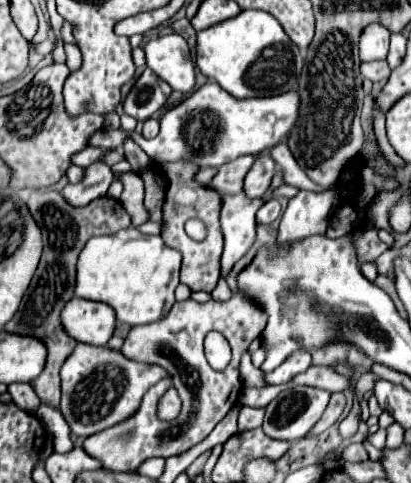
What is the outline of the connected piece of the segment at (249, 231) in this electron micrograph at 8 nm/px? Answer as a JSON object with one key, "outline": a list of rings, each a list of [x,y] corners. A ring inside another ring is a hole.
{"outline":[[[245,155],[231,163],[225,163],[223,167],[217,169],[217,175],[207,185],[209,189],[221,195],[221,231],[225,239],[225,247],[221,255],[221,275],[225,275],[233,267],[233,263],[247,253],[247,249],[255,239],[255,213],[263,205],[263,199],[247,199],[247,195],[243,193],[243,177],[251,169],[253,161],[255,161],[253,155]]]}

